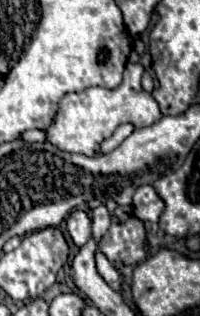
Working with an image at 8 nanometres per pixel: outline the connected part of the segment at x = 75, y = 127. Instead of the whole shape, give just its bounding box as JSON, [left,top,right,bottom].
[46,62,162,157]

